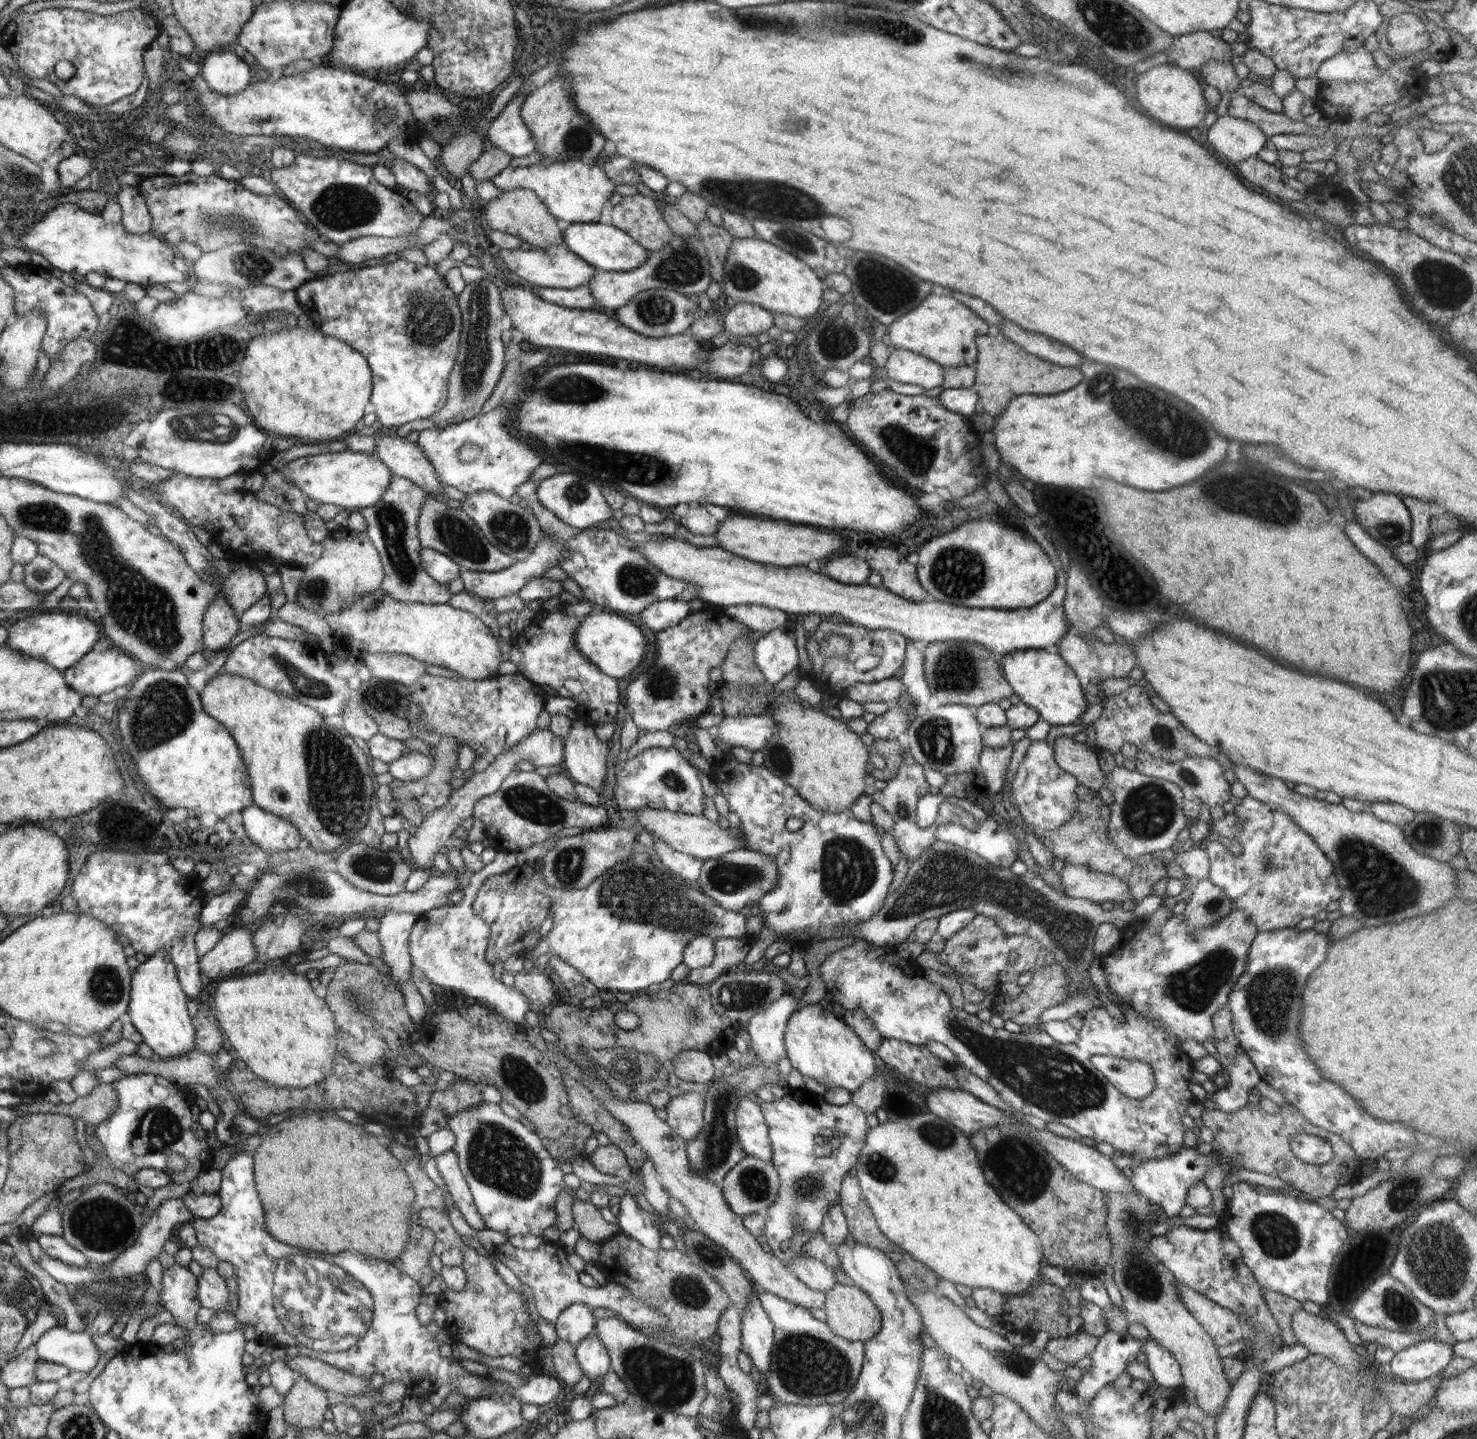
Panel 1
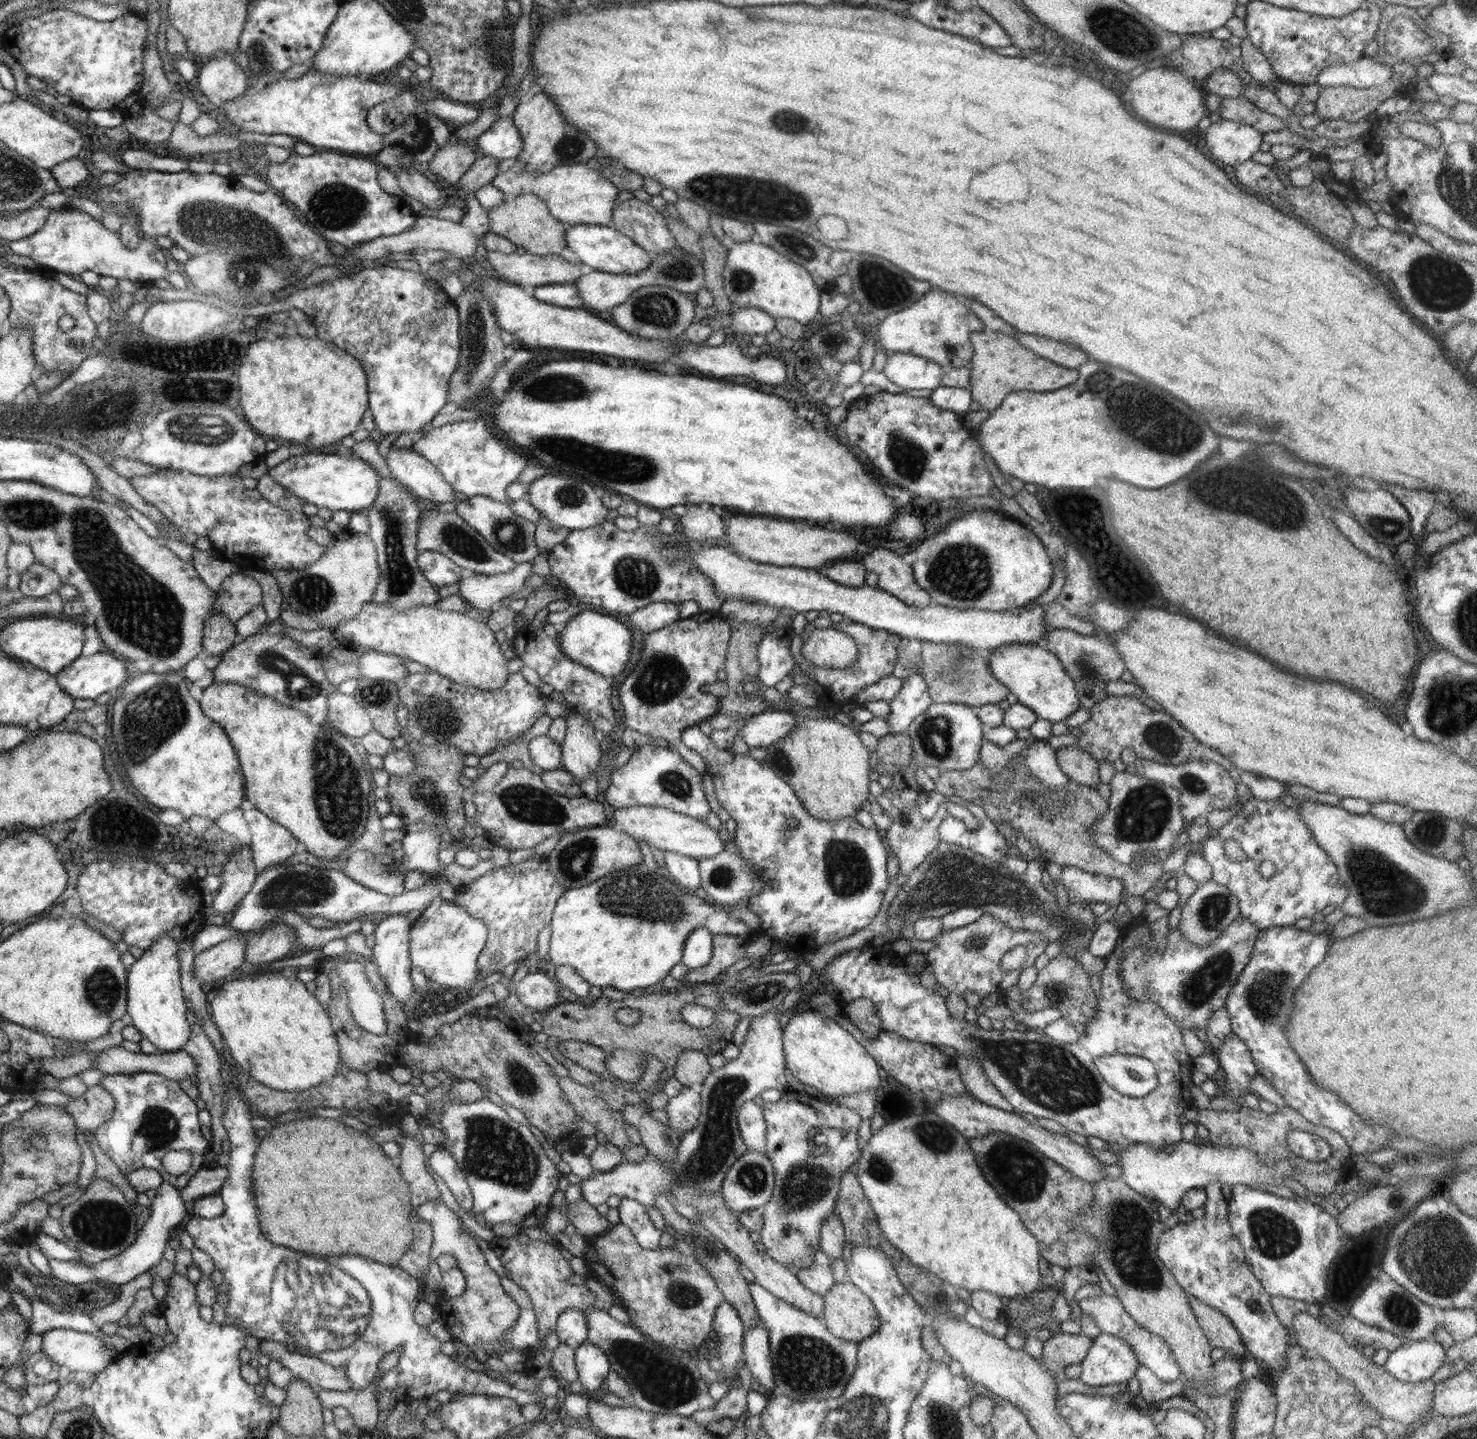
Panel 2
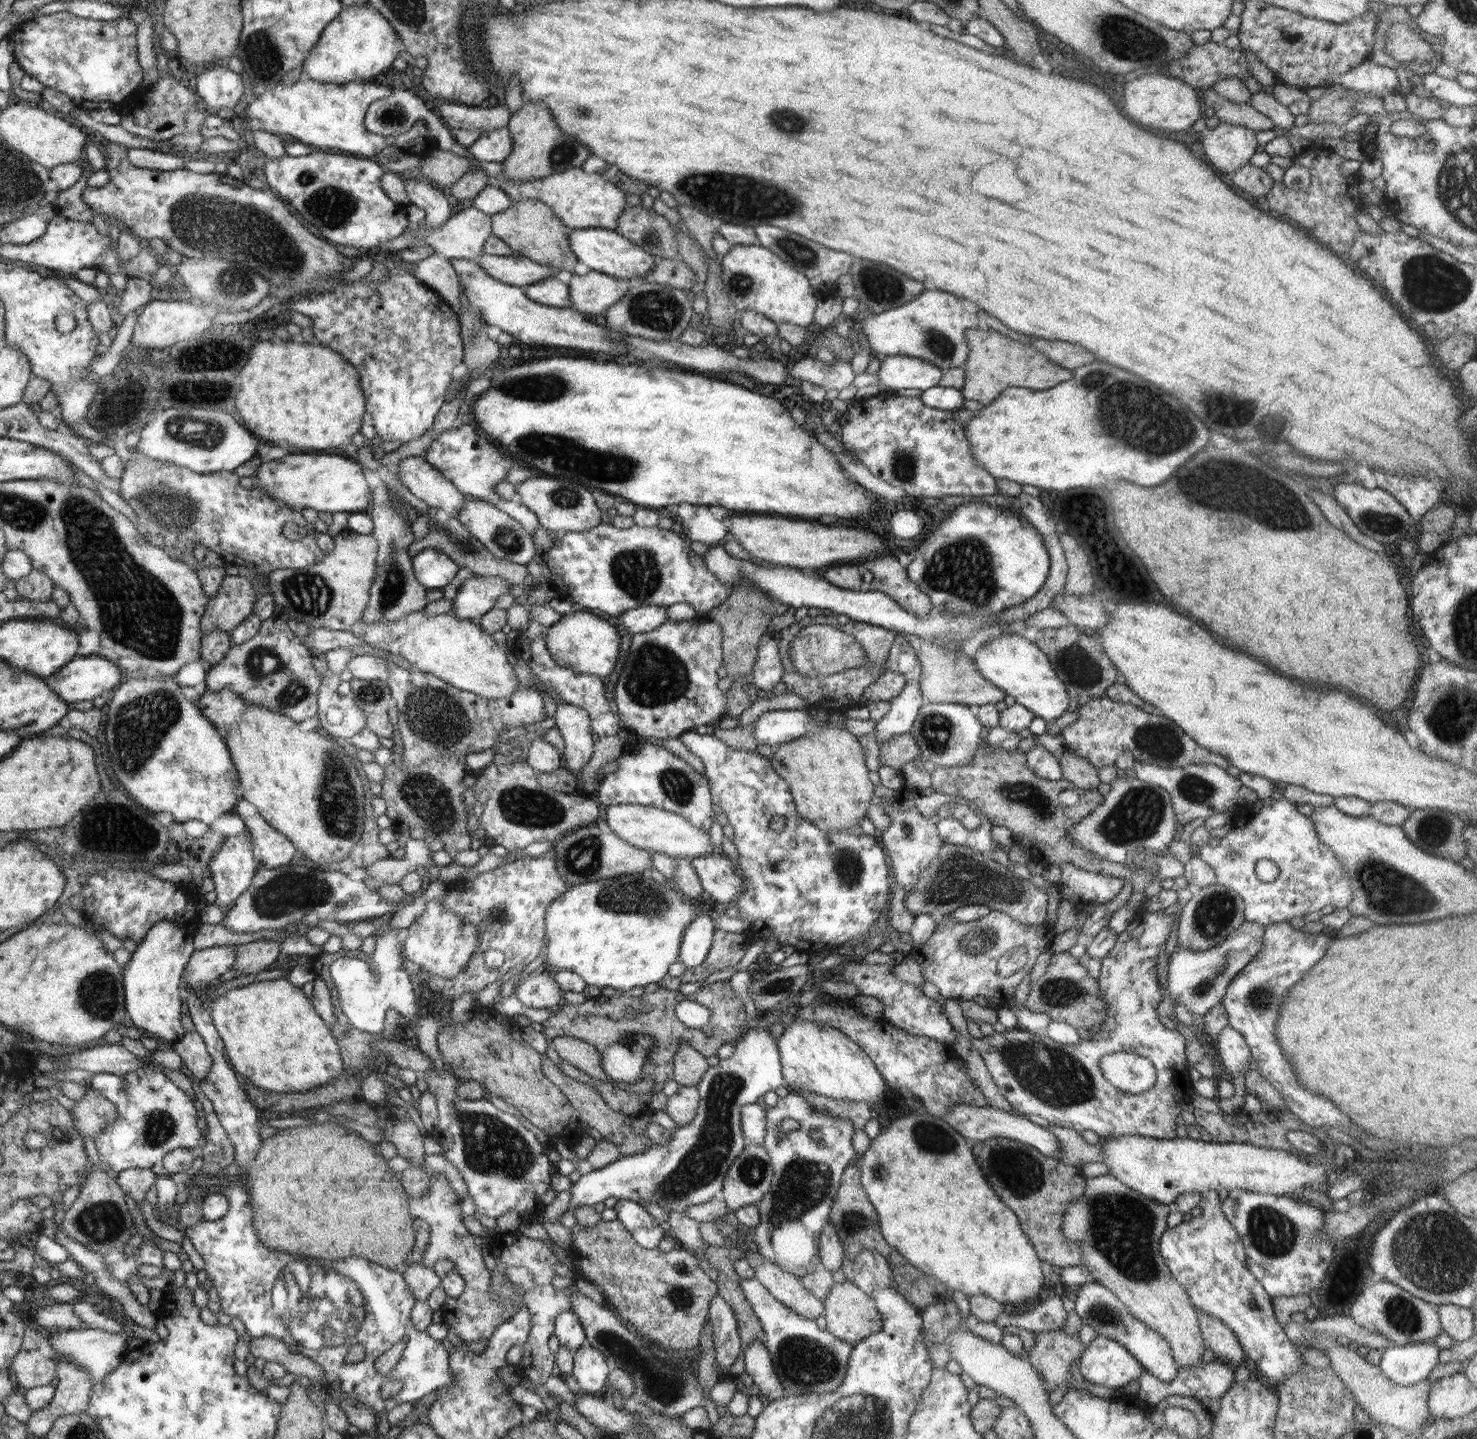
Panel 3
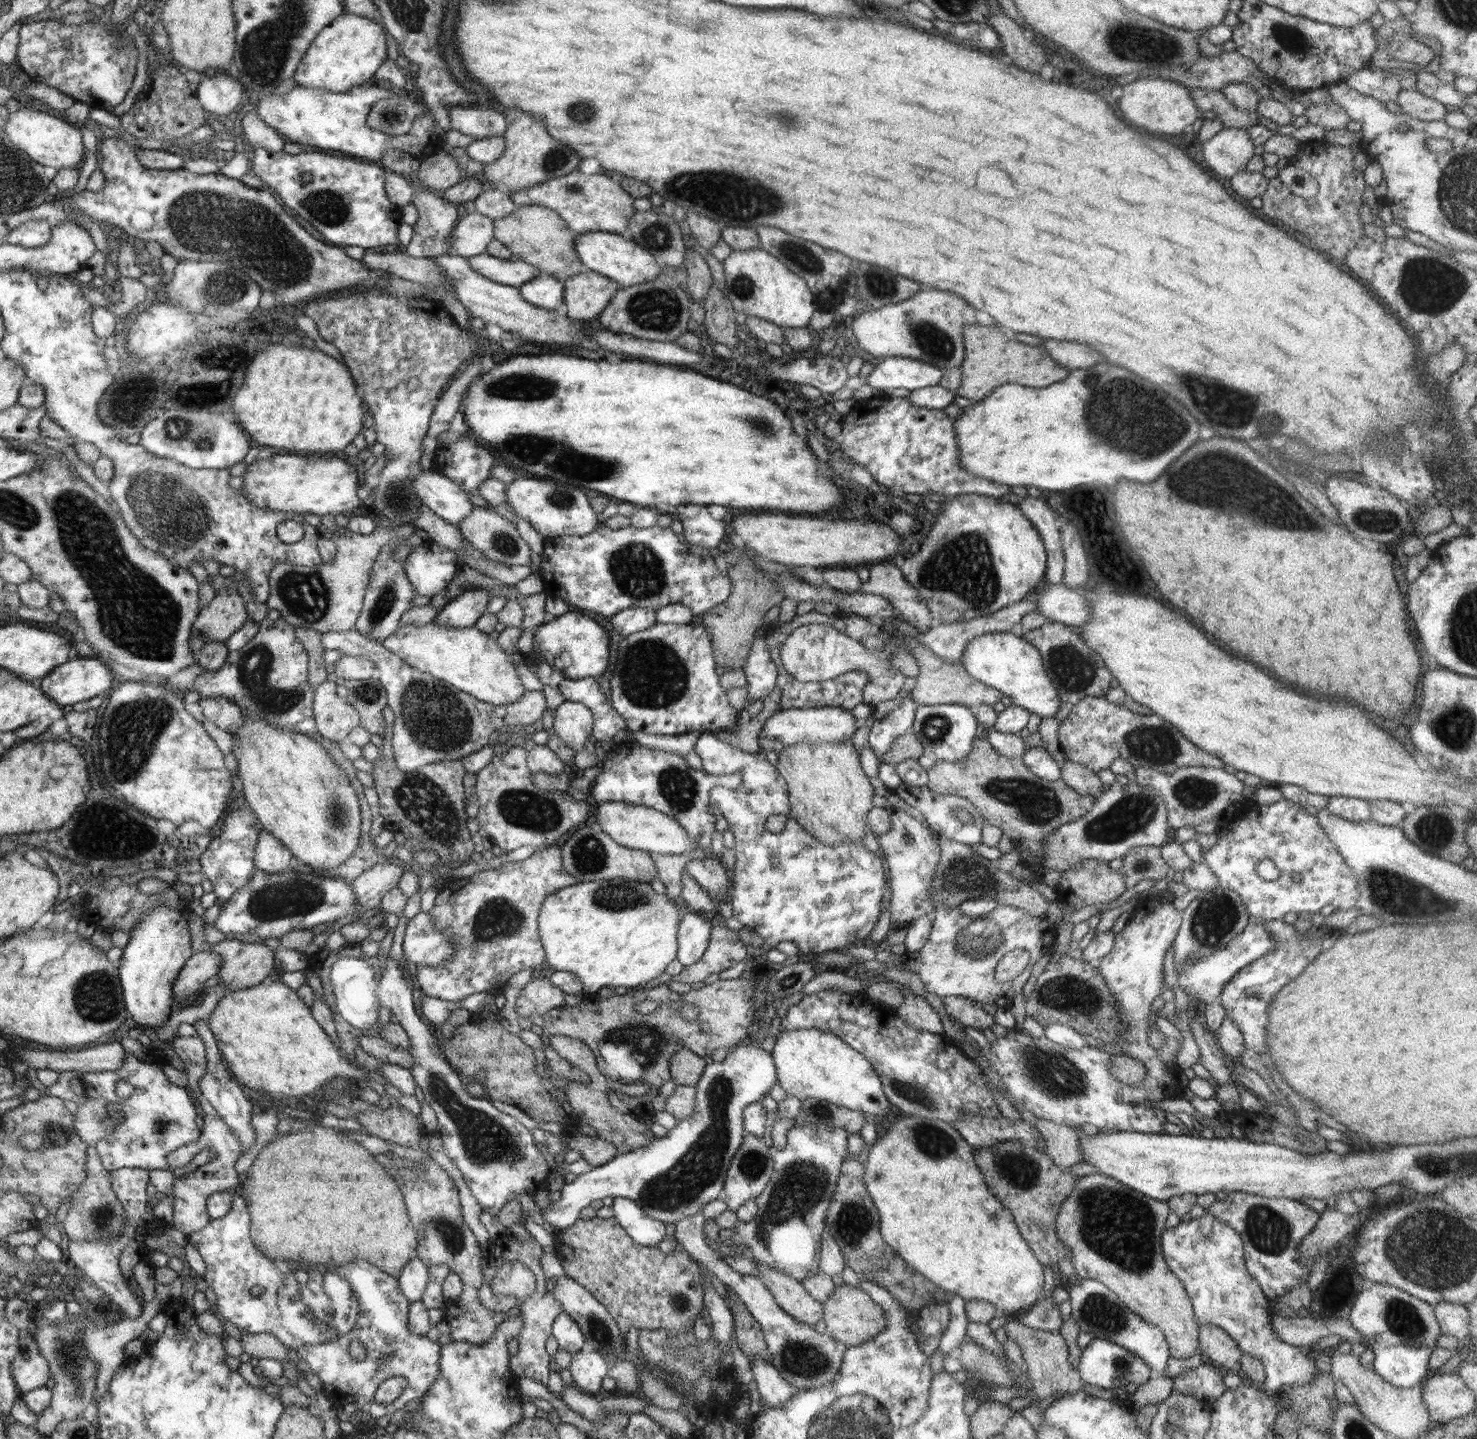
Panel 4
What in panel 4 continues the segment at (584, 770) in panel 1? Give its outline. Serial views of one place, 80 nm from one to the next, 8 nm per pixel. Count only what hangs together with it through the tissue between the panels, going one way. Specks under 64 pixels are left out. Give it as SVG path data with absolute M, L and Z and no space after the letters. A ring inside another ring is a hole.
M559 699L559 705L553 710L554 732L574 752L574 755L588 744L593 732L593 715L582 703Z

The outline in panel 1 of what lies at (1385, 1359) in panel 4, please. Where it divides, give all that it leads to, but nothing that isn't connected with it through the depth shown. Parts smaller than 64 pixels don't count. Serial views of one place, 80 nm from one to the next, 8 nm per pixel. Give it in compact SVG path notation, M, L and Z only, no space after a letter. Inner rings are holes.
M1434 1338L1409 1347L1396 1353L1386 1367L1395 1378L1406 1382L1423 1381L1439 1375L1454 1356L1452 1345Z

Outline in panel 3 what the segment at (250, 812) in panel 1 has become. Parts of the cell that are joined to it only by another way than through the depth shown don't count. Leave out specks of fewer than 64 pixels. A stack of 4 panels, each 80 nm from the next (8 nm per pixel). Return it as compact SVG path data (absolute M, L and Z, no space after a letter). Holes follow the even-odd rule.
M259 813L243 821L250 832L259 868L274 869L290 865L297 852L291 840L272 828Z

